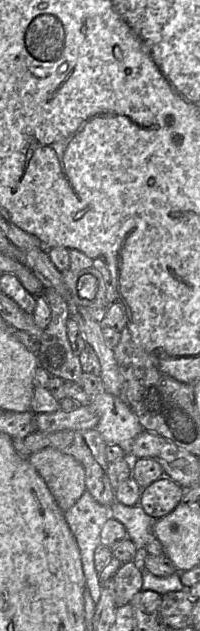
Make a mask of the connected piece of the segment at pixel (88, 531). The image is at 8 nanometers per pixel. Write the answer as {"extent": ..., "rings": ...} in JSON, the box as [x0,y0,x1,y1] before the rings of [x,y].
{"extent":[65,490,112,604],"rings":[[[85,490],[79,500],[65,513],[68,526],[73,533],[80,551],[86,587],[97,604],[101,596],[102,583],[95,568],[95,549],[101,544],[101,530],[106,521],[112,518],[110,506],[98,503]]]}

